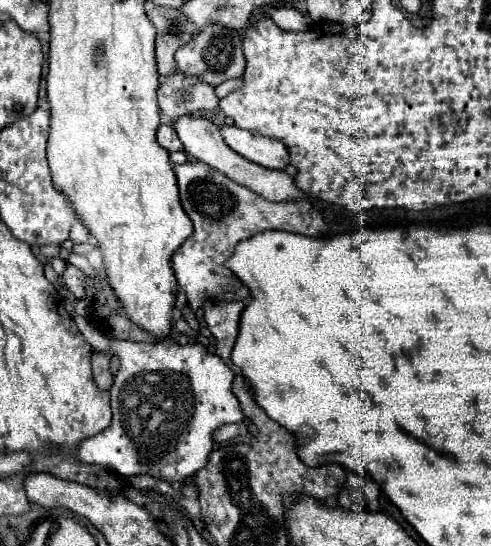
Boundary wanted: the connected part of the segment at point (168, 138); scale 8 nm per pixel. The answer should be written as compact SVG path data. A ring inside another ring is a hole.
M160 125L156 131L156 141L160 147L164 147L166 151L184 151L180 139L176 137L176 131L170 125Z

